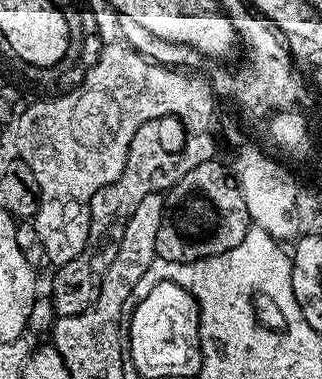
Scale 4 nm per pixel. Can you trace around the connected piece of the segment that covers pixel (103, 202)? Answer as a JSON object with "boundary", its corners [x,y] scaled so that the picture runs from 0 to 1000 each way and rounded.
{"boundary":[[[540,306],[472,311],[460,322],[447,322],[447,332],[435,332],[435,343],[422,343],[422,354],[410,354],[410,375],[398,385],[398,417],[385,427],[385,449],[373,459],[373,470],[360,470],[360,480],[329,485],[311,501],[298,501],[298,512],[273,533],[280,604],[261,660],[248,660],[248,670],[236,681],[224,681],[224,691],[189,699],[171,715],[180,720],[171,723],[168,741],[155,749],[155,792],[168,799],[171,826],[180,834],[248,828],[261,818],[273,818],[273,807],[286,807],[286,797],[298,797],[323,723],[335,712],[348,681],[360,681],[360,660],[373,660],[373,628],[385,628],[385,596],[398,596],[398,575],[410,575],[422,544],[435,544],[438,528],[460,522],[460,512],[512,509],[547,483],[559,470],[553,454],[565,454],[568,398],[590,391],[590,380],[602,380],[606,369],[615,372],[615,412],[640,412],[640,401],[655,401],[652,391],[671,380],[668,361],[652,354],[602,356],[581,348],[562,317]]]}

